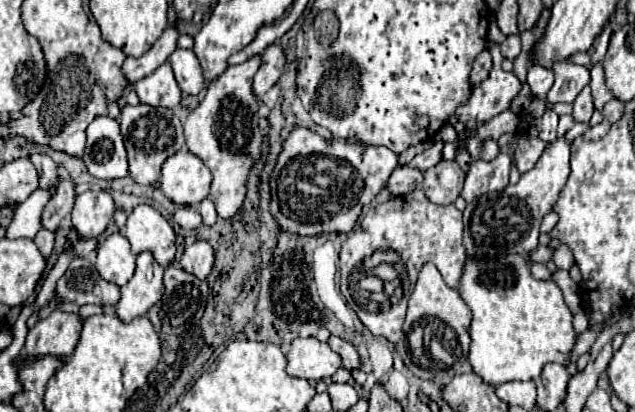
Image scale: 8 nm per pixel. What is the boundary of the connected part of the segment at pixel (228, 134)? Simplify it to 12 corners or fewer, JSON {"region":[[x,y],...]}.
{"region":[[259,56],[229,66],[185,120],[221,218],[261,158]]}

